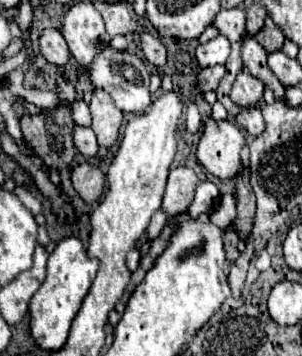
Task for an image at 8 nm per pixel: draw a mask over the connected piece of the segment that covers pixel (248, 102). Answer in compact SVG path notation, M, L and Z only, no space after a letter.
M244 67L230 89L230 99L240 107L252 107L258 101L262 101L262 91L264 83L250 75L250 71Z

